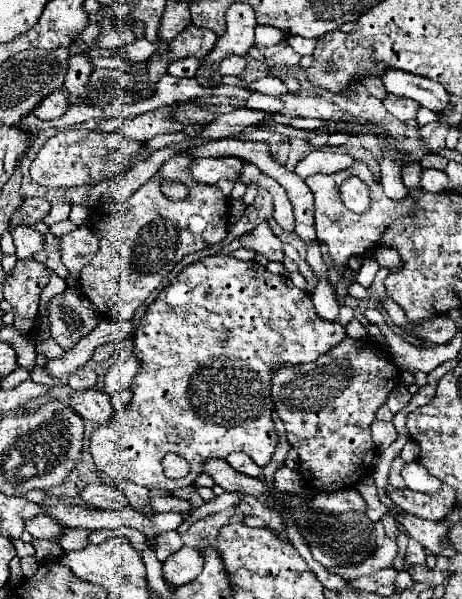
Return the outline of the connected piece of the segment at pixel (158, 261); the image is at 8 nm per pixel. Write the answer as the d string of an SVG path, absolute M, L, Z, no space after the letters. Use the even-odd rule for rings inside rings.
M176 154L168 162L164 162L158 174L144 186L140 186L128 202L104 204L96 208L90 228L100 238L100 250L90 264L82 268L80 288L84 296L102 312L102 316L114 320L134 318L144 300L158 288L166 274L186 254L220 244L228 236L228 198L218 186L208 186L192 180L188 168L192 160L192 156ZM160 178L176 178L186 182L190 186L188 200L168 200L160 192Z

